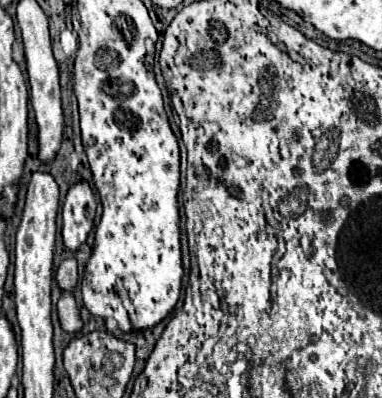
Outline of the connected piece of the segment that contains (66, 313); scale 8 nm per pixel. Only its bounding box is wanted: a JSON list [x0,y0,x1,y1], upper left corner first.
[57,291,83,335]

